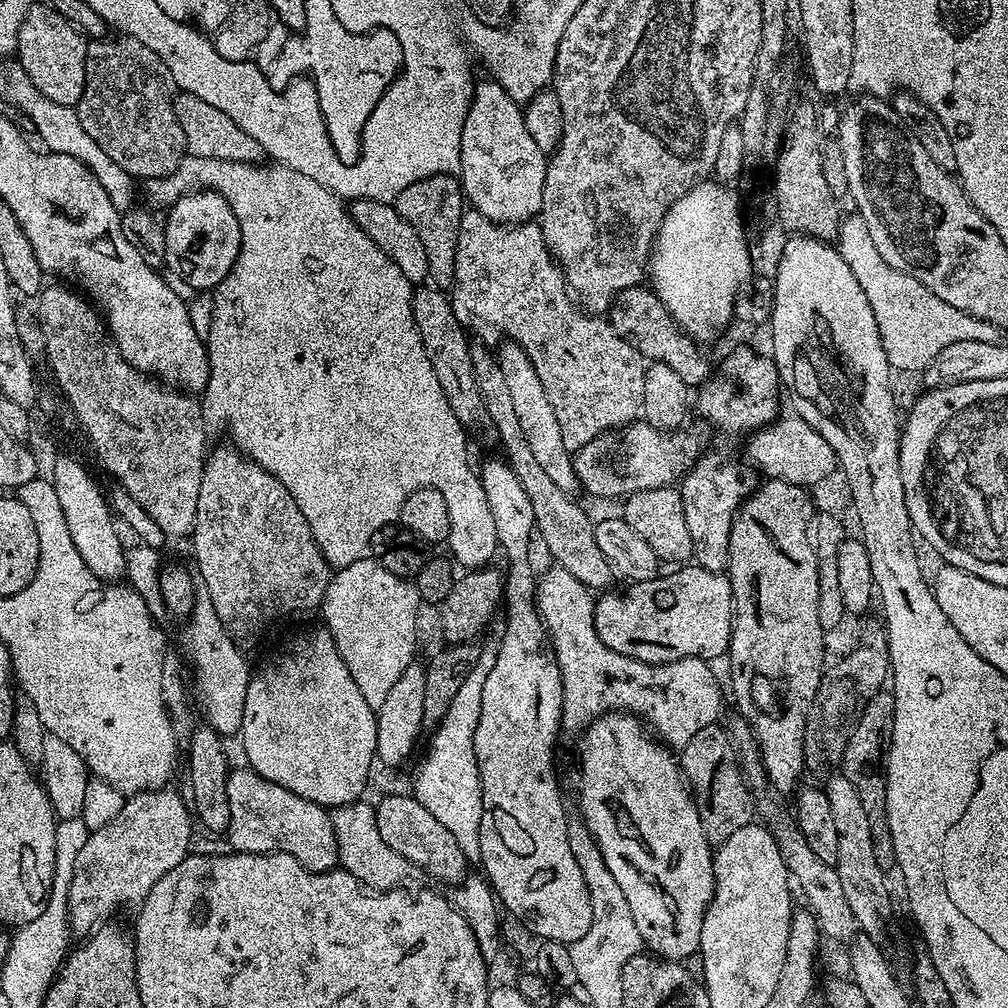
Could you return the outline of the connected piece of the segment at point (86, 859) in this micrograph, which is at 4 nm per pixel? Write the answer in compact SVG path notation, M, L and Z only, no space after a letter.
M165 786L162 788L153 788L150 792L138 792L129 795L125 799L122 811L118 813L118 818L112 819L111 822L106 822L106 826L89 831L88 841L83 846L82 850L78 853L78 858L74 863L74 878L70 880L70 894L68 895L68 927L73 933L77 932L77 937L83 938L88 935L89 932L96 931L101 924L111 921L112 916L119 908L128 908L133 906L139 906L143 904L144 900L150 894L150 890L154 890L156 883L166 874L170 874L170 870L174 870L174 866L178 866L178 862L182 862L190 855L190 849L188 848L192 844L192 824L194 828L194 816L190 811L189 805L176 792L171 792L171 787Z

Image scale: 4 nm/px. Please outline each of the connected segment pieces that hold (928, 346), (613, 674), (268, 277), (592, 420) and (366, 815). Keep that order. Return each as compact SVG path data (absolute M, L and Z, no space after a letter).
M858 214L851 215L841 219L840 233L836 235L834 244L846 266L850 266L854 278L858 278L858 286L862 286L866 299L870 301L870 310L874 310L874 322L878 322L878 334L882 338L882 350L886 350L889 368L897 373L920 374L930 361L938 358L938 354L942 354L942 350L954 342L1001 343L999 328L958 310L958 306L950 306L950 302L942 302L942 298L926 290L918 278L902 270L894 270L894 266L890 266L890 262L878 254L866 222L862 222Z
M555 566L549 568L545 576L539 577L534 599L536 611L544 621L546 635L556 657L556 665L564 687L561 729L568 731L569 728L570 731L579 733L608 712L627 712L633 716L639 716L667 747L679 750L686 746L686 742L690 742L690 738L694 738L694 734L698 734L698 730L721 719L720 707L723 706L724 700L720 697L720 684L712 673L713 665L709 661L700 660L696 656L687 656L665 664L647 664L618 654L618 650L610 650L610 646L606 646L602 638L598 638L594 626L596 600L593 589L578 582L578 578L570 574L570 570L562 570Z
M188 154L169 176L149 179L146 184L149 194L163 206L171 206L174 201L189 196L191 192L216 192L224 196L226 202L230 202L230 210L234 210L234 218L238 218L240 223L238 258L230 274L226 274L226 278L222 278L222 282L211 293L212 321L208 324L208 336L206 332L210 378L202 393L205 425L225 424L232 435L231 443L247 459L265 468L271 476L278 478L278 482L282 482L282 486L286 486L286 490L290 490L294 502L298 502L298 510L302 510L314 534L318 550L333 569L339 570L359 560L369 559L371 552L368 551L371 548L373 551L380 529L389 527L399 517L402 502L406 502L406 498L410 498L410 494L419 488L433 488L442 494L442 498L446 498L446 506L450 510L446 548L452 551L451 559L459 567L461 564L464 570L485 567L491 561L488 559L498 552L494 518L486 502L486 490L482 490L479 471L474 464L472 468L472 460L468 457L465 425L461 424L454 410L450 410L450 402L446 402L446 394L442 394L438 374L434 374L434 366L430 366L430 358L426 358L426 350L420 341L412 309L413 285L408 283L406 274L394 266L392 259L356 225L341 197L334 195L323 182L310 178L307 172L299 172L287 164L269 164L226 162Z
M465 211L458 226L450 299L454 318L458 318L461 326L473 337L476 335L477 341L496 346L507 338L526 352L526 358L530 358L534 370L538 370L538 378L542 380L546 398L550 398L550 406L554 406L554 415L562 430L562 446L566 446L568 452L576 453L586 446L586 442L594 442L594 438L603 432L623 428L641 415L644 406L644 357L630 341L623 340L612 329L603 315L585 312L573 299L560 265L553 260L542 238L539 223L500 224L488 220L478 211Z
M357 802L344 804L341 808L331 809L330 815L334 826L334 838L338 842L338 864L345 872L354 874L361 884L369 890L387 892L390 888L399 888L404 879L414 872L411 864L402 854L390 850L386 842L382 842L382 834L378 834L376 809L371 803Z

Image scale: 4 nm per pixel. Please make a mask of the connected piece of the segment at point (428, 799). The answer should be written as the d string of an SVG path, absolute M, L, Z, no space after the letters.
M481 647L478 662L470 670L466 682L458 686L458 694L454 694L454 702L450 702L450 708L446 710L440 723L435 725L432 741L428 744L428 753L424 756L424 761L420 764L420 769L416 772L416 789L414 795L446 830L450 830L450 835L454 842L466 854L469 862L479 861L480 858L480 827L482 826L482 786L480 785L480 775L478 774L478 762L474 752L474 730L478 730L478 717L482 715L482 690L486 687L486 678L490 670L494 670L494 662L498 658L498 647Z

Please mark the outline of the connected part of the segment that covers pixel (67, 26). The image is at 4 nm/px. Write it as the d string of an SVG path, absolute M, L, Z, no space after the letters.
M33 3L20 21L14 56L26 70L30 82L50 98L50 102L62 102L75 106L82 98L86 86L86 50L89 41L83 32L71 24L51 3Z

